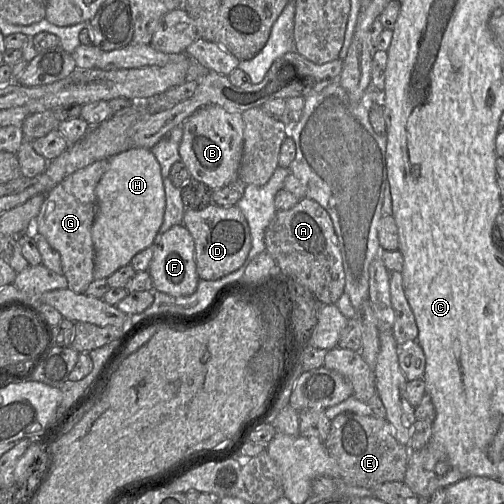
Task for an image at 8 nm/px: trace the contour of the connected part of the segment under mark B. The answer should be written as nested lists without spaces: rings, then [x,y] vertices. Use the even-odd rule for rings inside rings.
[[[208,106],[198,110],[181,127],[183,134],[179,155],[193,179],[215,190],[239,178],[244,145],[241,113],[230,112],[220,106]]]

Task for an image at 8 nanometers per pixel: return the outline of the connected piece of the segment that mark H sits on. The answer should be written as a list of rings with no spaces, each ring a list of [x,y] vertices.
[[[132,148],[109,158],[107,170],[95,189],[95,217],[92,241],[95,252],[94,279],[107,279],[119,268],[131,263],[138,252],[151,247],[164,220],[166,196],[161,167],[151,150]]]

